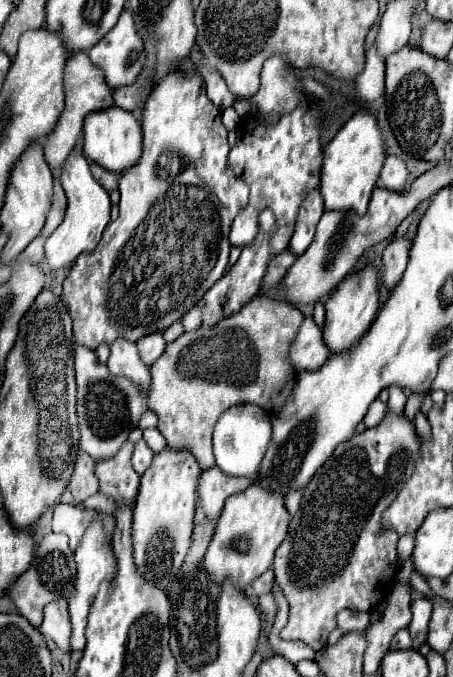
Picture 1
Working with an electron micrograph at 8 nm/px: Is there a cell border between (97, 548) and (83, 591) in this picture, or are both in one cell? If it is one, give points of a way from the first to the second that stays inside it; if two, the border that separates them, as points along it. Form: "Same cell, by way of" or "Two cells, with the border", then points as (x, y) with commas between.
Same cell, by way of (87, 566)

